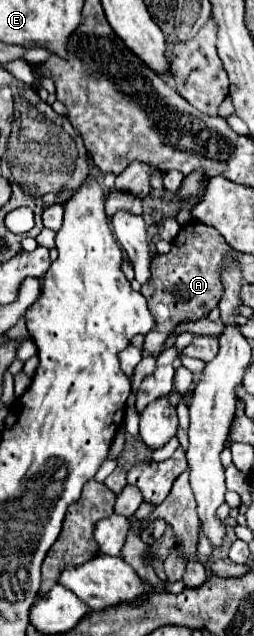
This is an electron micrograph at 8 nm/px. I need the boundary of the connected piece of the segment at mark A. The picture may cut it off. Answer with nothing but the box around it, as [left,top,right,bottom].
[141,222,229,358]

